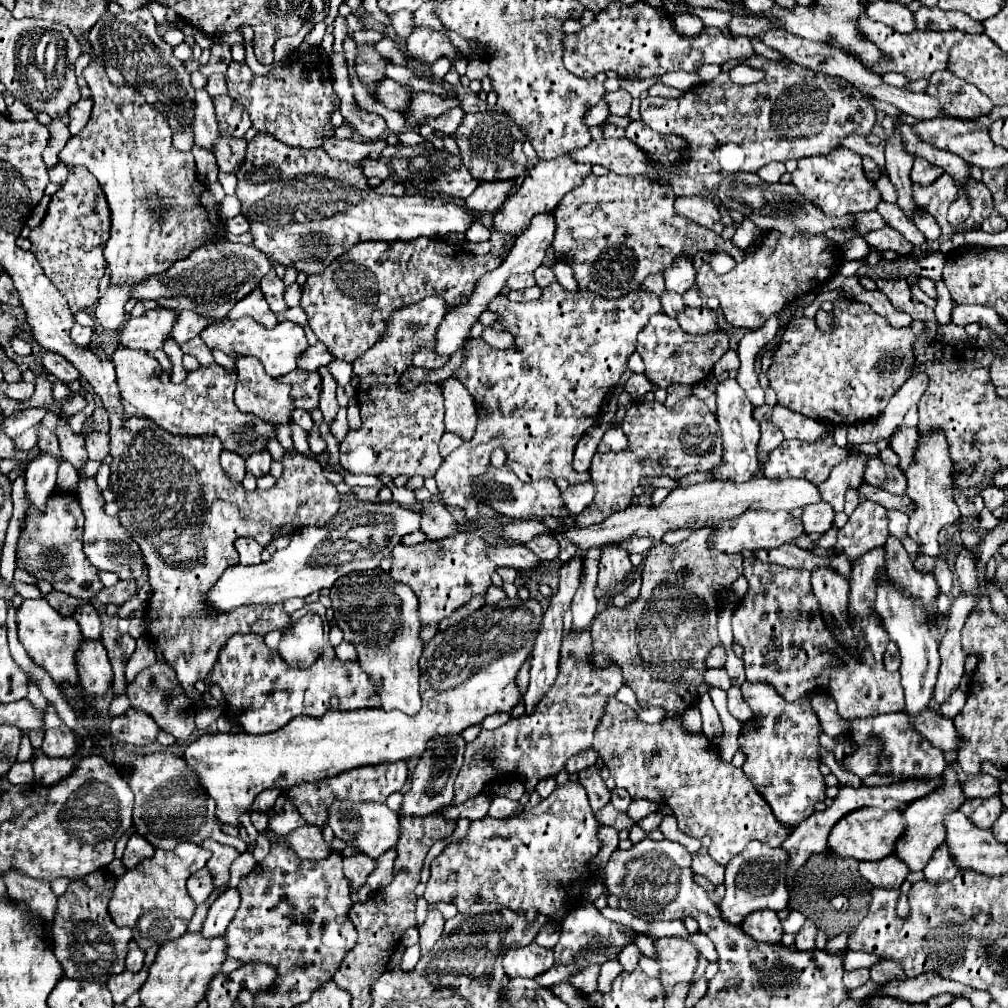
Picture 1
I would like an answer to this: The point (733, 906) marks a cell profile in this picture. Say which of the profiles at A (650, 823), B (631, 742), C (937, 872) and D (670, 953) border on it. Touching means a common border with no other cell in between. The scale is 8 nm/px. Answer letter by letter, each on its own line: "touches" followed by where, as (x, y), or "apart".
A: apart
B: touches (747, 844)
C: apart
D: apart

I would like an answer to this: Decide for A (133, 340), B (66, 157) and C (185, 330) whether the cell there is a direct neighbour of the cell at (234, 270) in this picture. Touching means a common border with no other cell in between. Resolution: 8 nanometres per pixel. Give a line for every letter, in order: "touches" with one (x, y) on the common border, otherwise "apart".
A: touches (167, 308)
B: touches (169, 266)
C: touches (197, 313)

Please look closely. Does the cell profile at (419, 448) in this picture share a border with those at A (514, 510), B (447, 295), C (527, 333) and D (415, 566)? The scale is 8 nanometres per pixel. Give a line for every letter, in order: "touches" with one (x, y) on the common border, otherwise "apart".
A: apart
B: touches (400, 309)
C: touches (438, 467)
D: apart

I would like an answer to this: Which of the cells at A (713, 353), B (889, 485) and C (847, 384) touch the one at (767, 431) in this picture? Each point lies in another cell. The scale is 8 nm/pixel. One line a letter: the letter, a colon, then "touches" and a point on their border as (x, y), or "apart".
A: apart
B: apart
C: apart

